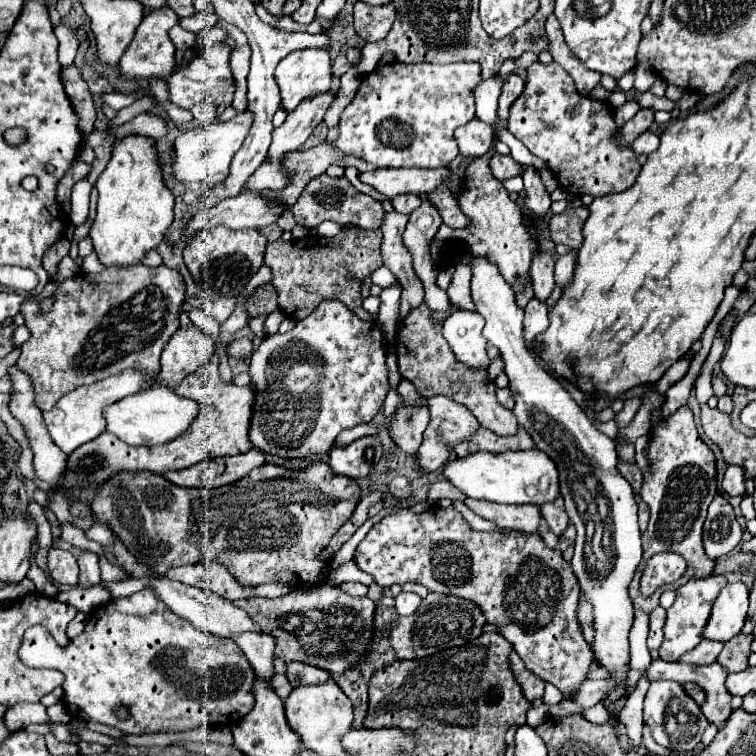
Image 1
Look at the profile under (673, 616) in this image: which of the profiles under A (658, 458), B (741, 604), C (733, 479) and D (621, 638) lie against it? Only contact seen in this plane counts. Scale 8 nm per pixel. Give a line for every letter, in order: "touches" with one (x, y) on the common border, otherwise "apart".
A: touches (694, 579)
B: touches (711, 609)
C: apart
D: apart

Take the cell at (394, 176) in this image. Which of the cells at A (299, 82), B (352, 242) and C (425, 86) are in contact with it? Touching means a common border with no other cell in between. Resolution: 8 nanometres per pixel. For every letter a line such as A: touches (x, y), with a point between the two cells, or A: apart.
A: apart
B: apart
C: touches (411, 167)

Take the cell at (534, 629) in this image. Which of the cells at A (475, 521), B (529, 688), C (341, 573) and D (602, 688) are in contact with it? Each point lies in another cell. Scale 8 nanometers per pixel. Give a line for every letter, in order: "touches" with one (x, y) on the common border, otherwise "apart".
A: touches (476, 529)
B: touches (526, 667)
C: touches (362, 571)
D: touches (578, 689)

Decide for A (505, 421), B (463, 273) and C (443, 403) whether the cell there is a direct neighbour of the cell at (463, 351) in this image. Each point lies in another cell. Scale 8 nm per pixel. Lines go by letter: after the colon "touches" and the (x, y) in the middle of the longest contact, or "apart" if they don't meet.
A: touches (455, 356)
B: touches (468, 311)
C: apart

